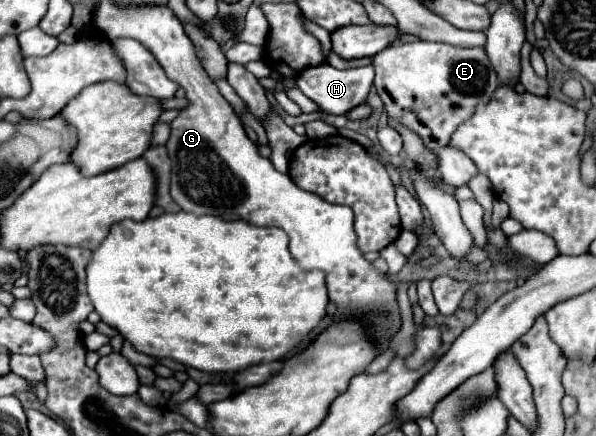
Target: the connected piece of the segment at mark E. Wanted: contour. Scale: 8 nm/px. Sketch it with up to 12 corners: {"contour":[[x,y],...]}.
{"contour":[[413,41],[373,57],[387,115],[427,149],[489,101],[483,49]]}

